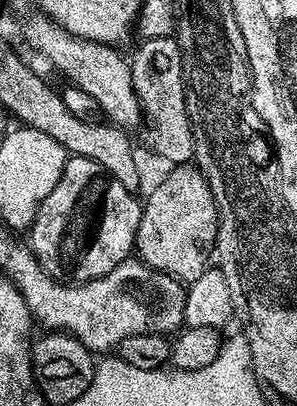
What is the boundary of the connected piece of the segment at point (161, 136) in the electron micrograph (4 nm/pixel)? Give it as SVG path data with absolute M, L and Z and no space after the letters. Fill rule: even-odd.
M174 36L172 37L153 37L144 40L141 44L143 44L135 53L134 57L131 57L130 60L130 69L132 71L132 83L134 93L140 99L142 112L146 122L151 123L149 127L149 139L154 147L154 149L165 159L169 161L168 164L171 165L182 165L188 164L193 158L194 151L194 137L193 137L193 128L190 127L190 119L185 111L185 77L184 77L184 65L182 63L181 50L178 47L178 43Z

